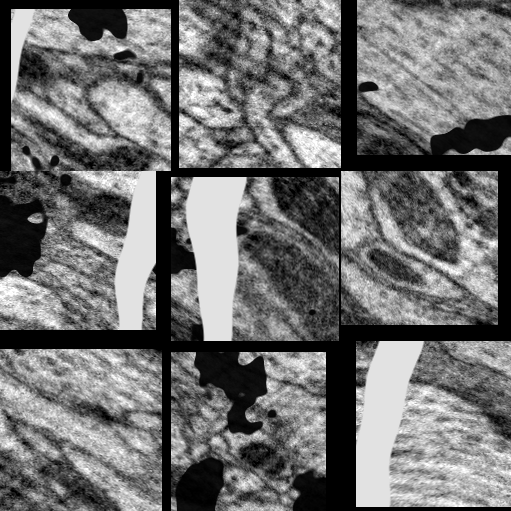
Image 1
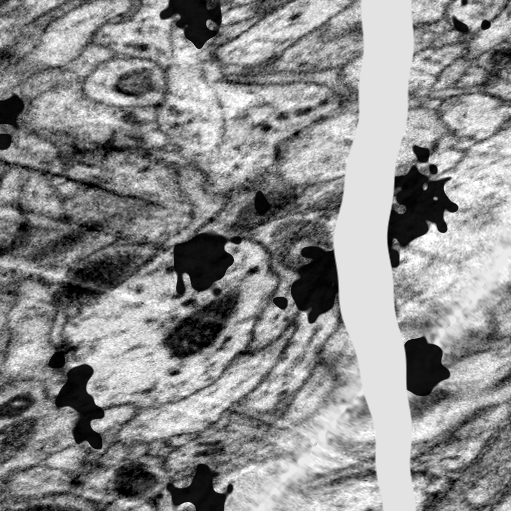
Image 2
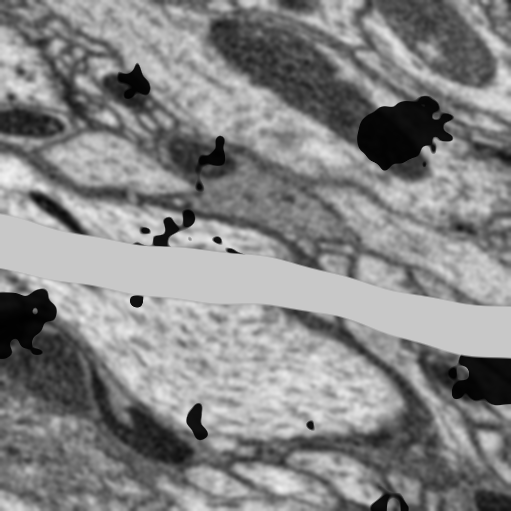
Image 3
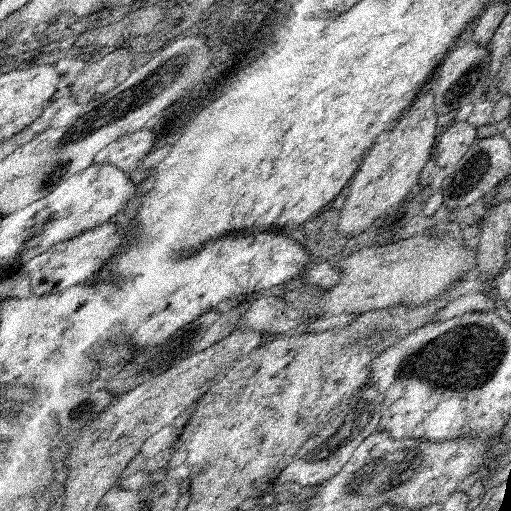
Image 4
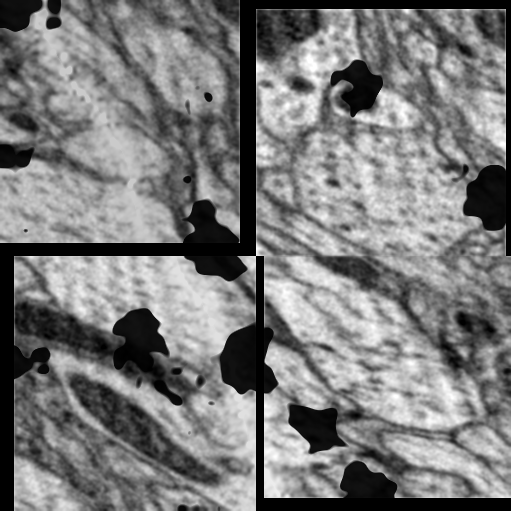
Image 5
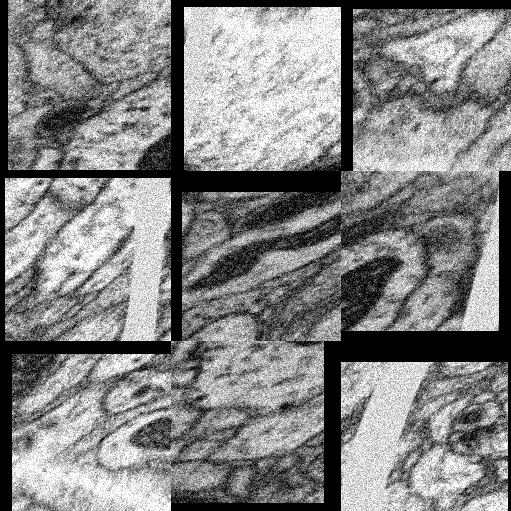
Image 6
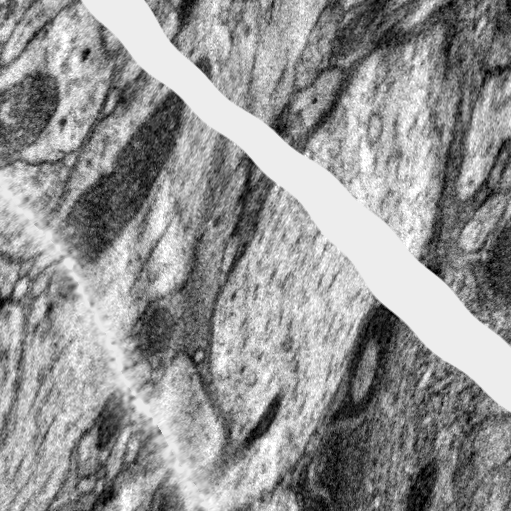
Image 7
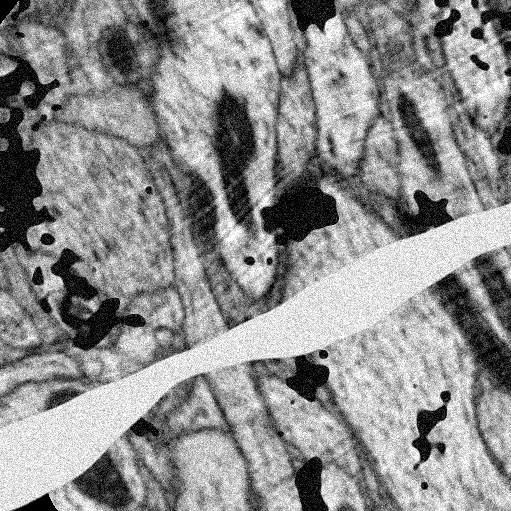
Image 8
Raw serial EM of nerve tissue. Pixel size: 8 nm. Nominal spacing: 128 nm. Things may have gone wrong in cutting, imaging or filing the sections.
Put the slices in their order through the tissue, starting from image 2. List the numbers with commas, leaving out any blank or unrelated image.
2, 6, 8, 5, 4, 1, 3, 7

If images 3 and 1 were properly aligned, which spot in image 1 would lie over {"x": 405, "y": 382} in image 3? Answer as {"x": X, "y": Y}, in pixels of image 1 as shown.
{"x": 252, "y": 8}

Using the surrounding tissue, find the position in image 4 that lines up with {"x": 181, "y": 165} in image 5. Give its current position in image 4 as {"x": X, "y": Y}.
{"x": 346, "y": 241}

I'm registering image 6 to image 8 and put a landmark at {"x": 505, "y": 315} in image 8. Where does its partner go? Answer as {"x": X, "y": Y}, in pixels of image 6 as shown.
{"x": 323, "y": 228}

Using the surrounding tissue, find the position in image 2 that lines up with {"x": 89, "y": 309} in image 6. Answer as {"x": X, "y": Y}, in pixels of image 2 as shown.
{"x": 238, "y": 471}

